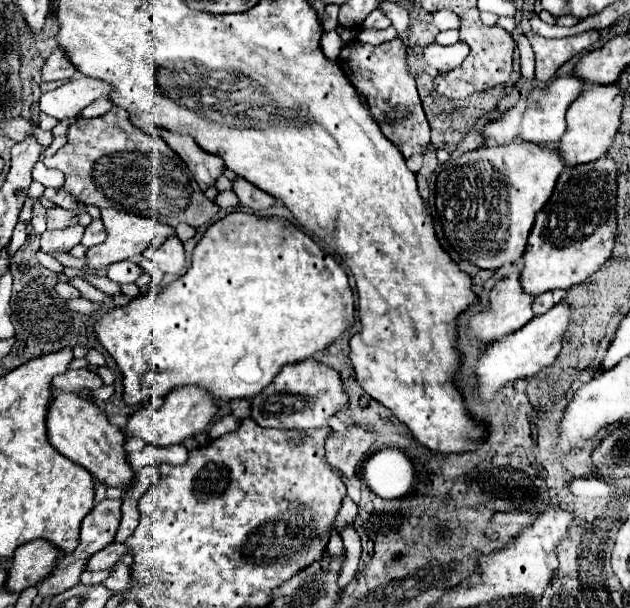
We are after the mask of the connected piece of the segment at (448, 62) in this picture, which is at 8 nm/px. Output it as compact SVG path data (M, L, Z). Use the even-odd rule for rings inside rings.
M457 42L453 46L431 44L423 50L425 62L439 72L449 72L457 68L467 58L467 54L469 54L469 46L465 42Z

